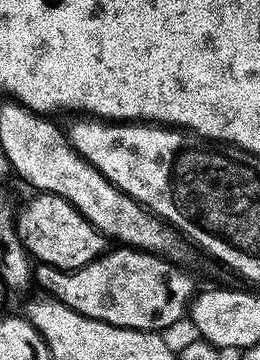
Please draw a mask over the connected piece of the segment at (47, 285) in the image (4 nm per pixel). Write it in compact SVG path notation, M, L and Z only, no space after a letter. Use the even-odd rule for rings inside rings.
M117 246L74 272L60 272L51 265L42 264L39 284L41 280L41 288L45 291L42 293L75 310L75 314L83 318L132 332L161 334L190 315L191 305L199 292L193 274L149 252Z

